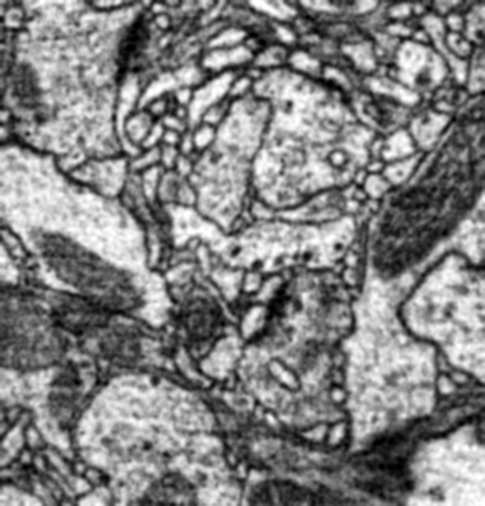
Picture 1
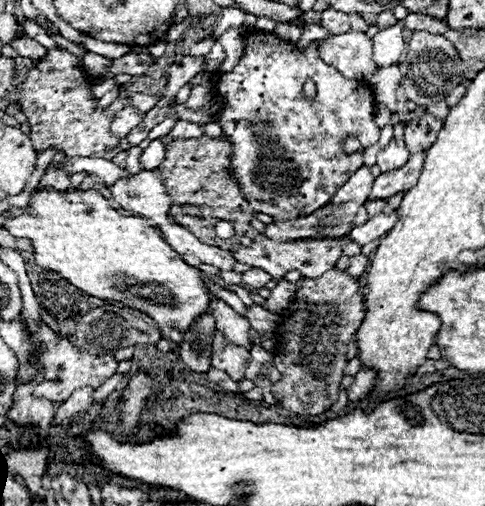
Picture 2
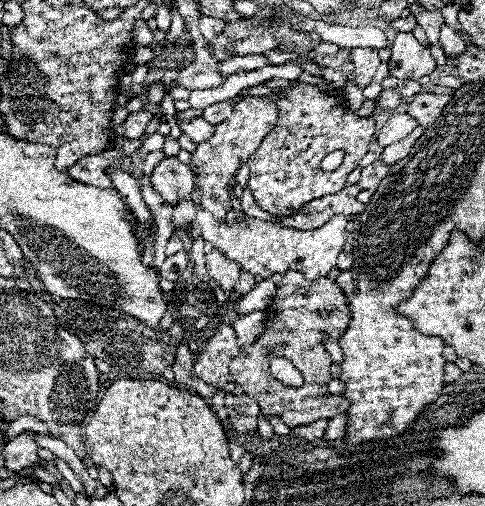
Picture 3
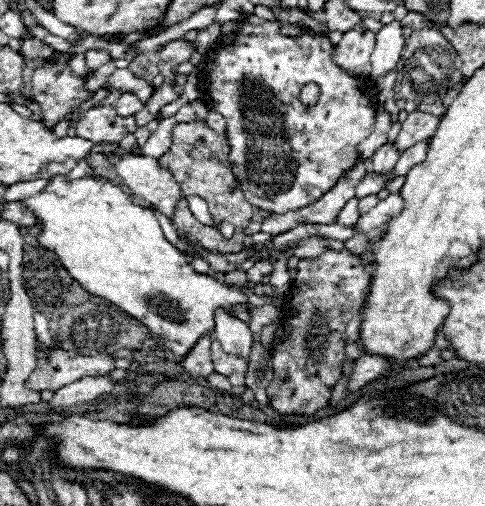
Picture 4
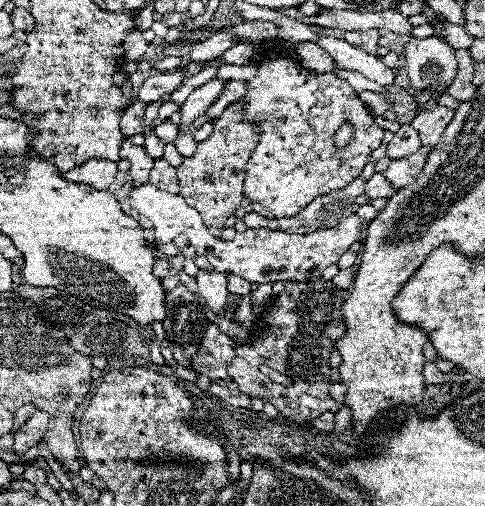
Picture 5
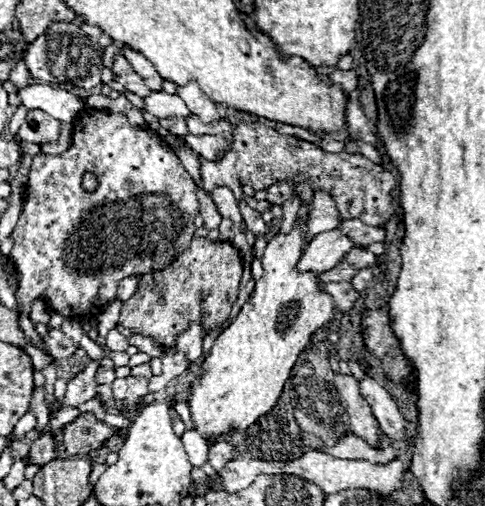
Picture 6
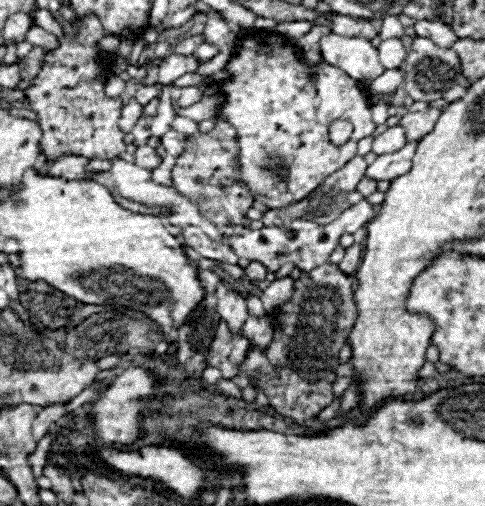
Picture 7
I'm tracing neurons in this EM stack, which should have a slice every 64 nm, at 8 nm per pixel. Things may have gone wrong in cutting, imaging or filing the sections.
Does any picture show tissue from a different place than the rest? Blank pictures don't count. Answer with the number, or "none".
none

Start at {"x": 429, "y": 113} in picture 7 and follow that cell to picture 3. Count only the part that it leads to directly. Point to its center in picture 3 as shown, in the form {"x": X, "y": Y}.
{"x": 426, "y": 107}

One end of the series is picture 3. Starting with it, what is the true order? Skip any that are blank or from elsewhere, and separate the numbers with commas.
3, 1, 5, 7, 2, 4, 6

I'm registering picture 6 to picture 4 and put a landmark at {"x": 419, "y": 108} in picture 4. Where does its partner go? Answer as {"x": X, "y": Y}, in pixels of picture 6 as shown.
{"x": 104, "y": 67}

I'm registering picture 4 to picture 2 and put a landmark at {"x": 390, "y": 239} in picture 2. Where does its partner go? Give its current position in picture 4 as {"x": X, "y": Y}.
{"x": 387, "y": 229}

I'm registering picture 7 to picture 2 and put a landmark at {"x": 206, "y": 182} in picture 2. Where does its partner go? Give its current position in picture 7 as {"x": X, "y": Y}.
{"x": 212, "y": 176}

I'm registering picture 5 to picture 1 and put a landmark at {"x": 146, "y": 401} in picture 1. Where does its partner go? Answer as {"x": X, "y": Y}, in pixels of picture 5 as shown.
{"x": 141, "y": 400}

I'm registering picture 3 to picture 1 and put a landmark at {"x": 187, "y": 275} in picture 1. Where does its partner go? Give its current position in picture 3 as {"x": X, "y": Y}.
{"x": 182, "y": 267}

